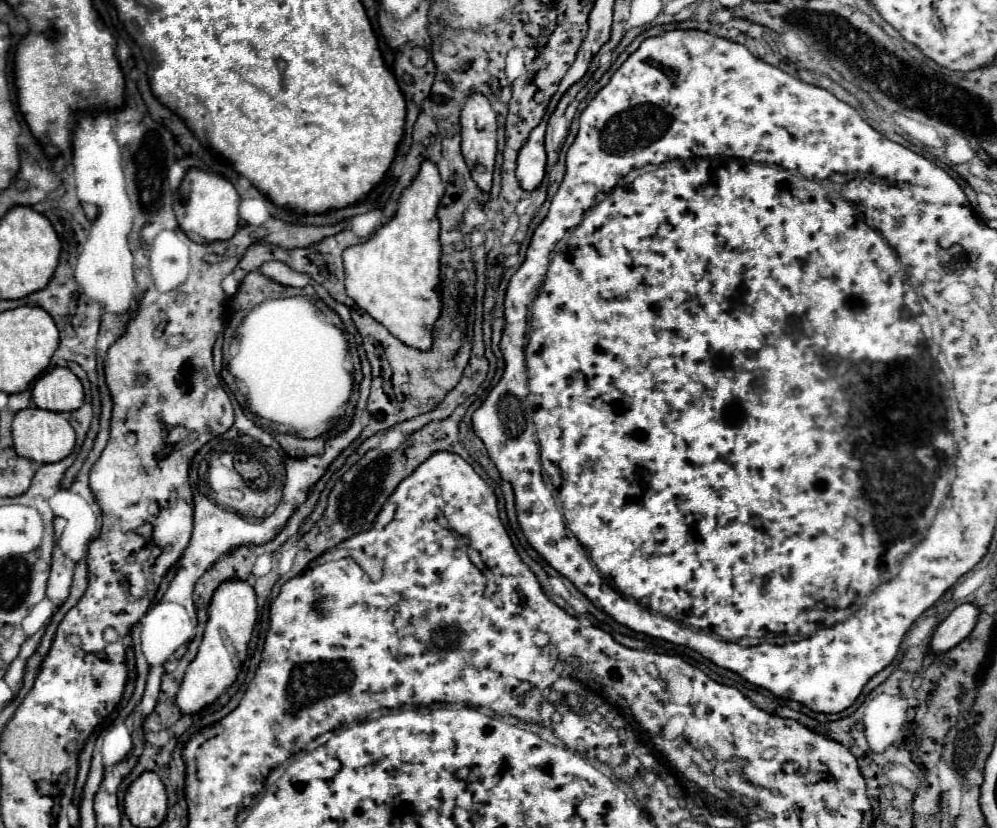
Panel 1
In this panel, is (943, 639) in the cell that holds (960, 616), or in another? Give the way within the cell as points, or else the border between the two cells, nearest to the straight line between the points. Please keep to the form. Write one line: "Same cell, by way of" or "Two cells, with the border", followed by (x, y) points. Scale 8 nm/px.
Same cell, by way of (951, 627)

